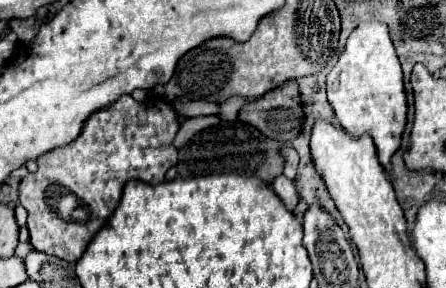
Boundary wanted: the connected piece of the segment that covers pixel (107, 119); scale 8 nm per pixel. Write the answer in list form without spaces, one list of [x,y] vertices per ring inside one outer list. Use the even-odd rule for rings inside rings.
[[[124,94],[108,108],[100,108],[94,114],[90,114],[76,140],[38,156],[36,158],[38,170],[30,172],[20,182],[20,204],[28,210],[26,226],[30,230],[30,242],[34,250],[48,252],[66,262],[78,262],[86,246],[90,244],[90,240],[100,232],[100,228],[106,224],[110,214],[116,210],[126,182],[130,180],[140,180],[146,184],[164,182],[164,174],[178,160],[178,150],[174,146],[176,132],[178,132],[178,114],[174,112],[172,104],[160,98],[136,102],[130,94]],[[66,196],[76,198],[74,200],[76,204],[70,210],[64,208]]]

